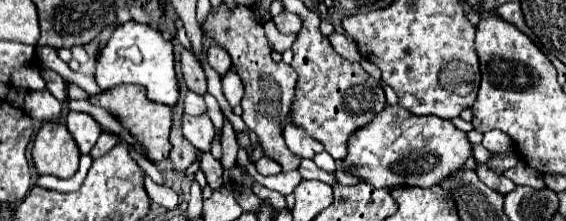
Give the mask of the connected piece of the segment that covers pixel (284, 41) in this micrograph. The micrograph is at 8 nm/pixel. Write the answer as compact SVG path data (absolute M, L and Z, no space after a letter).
M272 20L264 24L264 30L266 30L266 38L268 38L268 42L270 42L272 50L278 50L278 52L288 50L288 48L294 44L294 40L296 40L296 36L294 36L294 34L290 34L290 36L280 34L280 32L276 30L276 26L274 26L274 22L272 22Z

